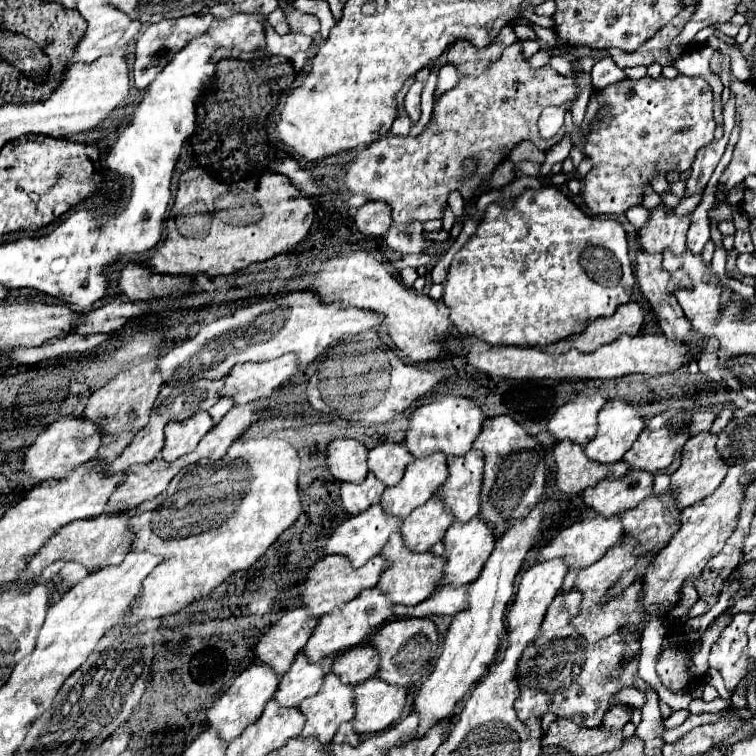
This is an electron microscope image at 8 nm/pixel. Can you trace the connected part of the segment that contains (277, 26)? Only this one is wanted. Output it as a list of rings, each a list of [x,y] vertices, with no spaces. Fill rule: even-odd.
[[[275,9],[271,15],[267,15],[267,21],[271,23],[271,27],[273,27],[279,35],[283,35],[283,33],[287,33],[287,31],[289,31],[289,25],[287,25],[285,15],[283,15],[283,11],[281,11],[281,9]]]

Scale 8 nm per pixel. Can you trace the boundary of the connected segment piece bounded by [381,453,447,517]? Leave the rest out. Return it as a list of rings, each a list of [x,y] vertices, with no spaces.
[[[443,453],[415,459],[407,467],[401,483],[383,491],[381,505],[391,515],[407,517],[415,507],[423,505],[443,481],[447,481],[447,457]]]

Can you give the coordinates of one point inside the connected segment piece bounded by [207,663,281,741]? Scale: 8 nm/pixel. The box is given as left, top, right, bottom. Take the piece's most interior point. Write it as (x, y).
(242, 704)

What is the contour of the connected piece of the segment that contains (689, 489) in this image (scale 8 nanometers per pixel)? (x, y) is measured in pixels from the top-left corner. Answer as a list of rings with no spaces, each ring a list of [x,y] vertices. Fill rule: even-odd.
[[[701,431],[697,435],[693,435],[685,447],[683,447],[683,459],[681,459],[681,465],[679,469],[671,475],[671,487],[677,489],[677,505],[683,509],[683,507],[689,507],[697,501],[701,501],[703,497],[711,495],[715,491],[715,487],[721,485],[721,481],[725,479],[727,475],[727,469],[729,469],[729,463],[723,459],[721,451],[717,449],[717,433],[711,433],[711,431]]]

